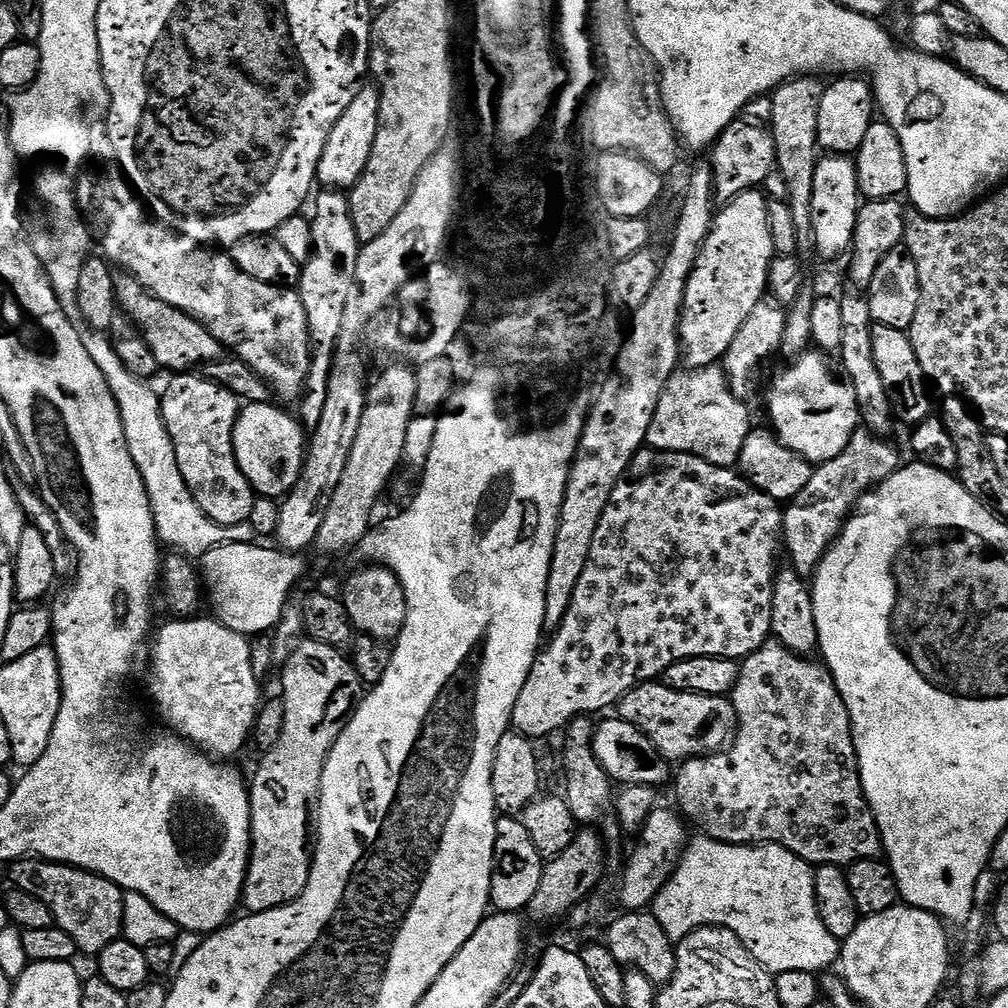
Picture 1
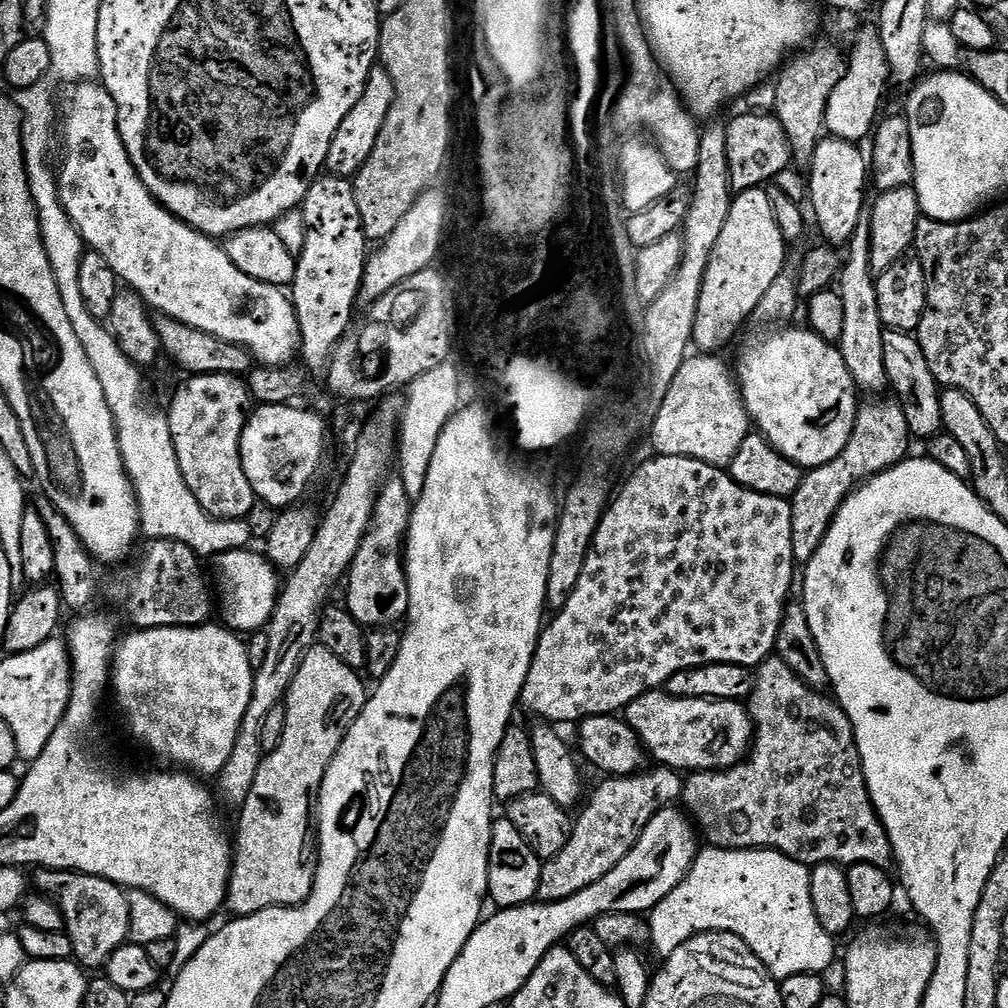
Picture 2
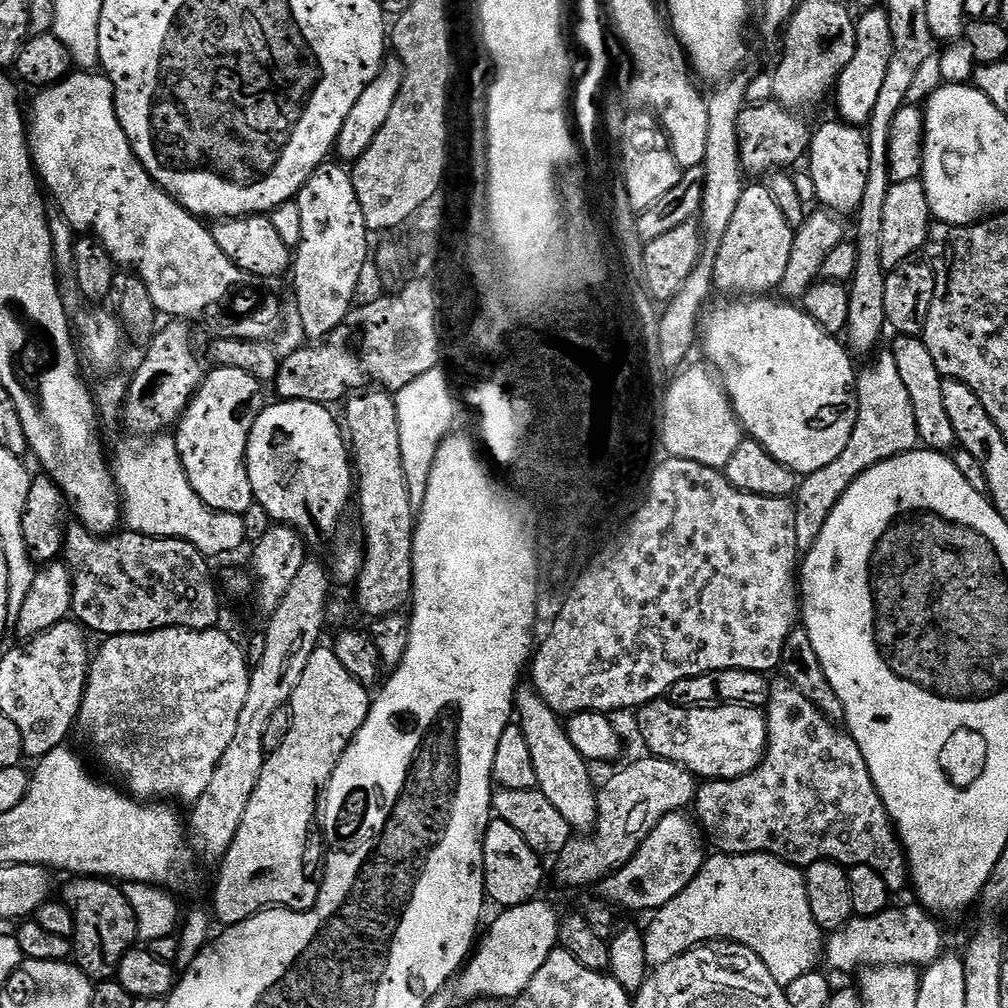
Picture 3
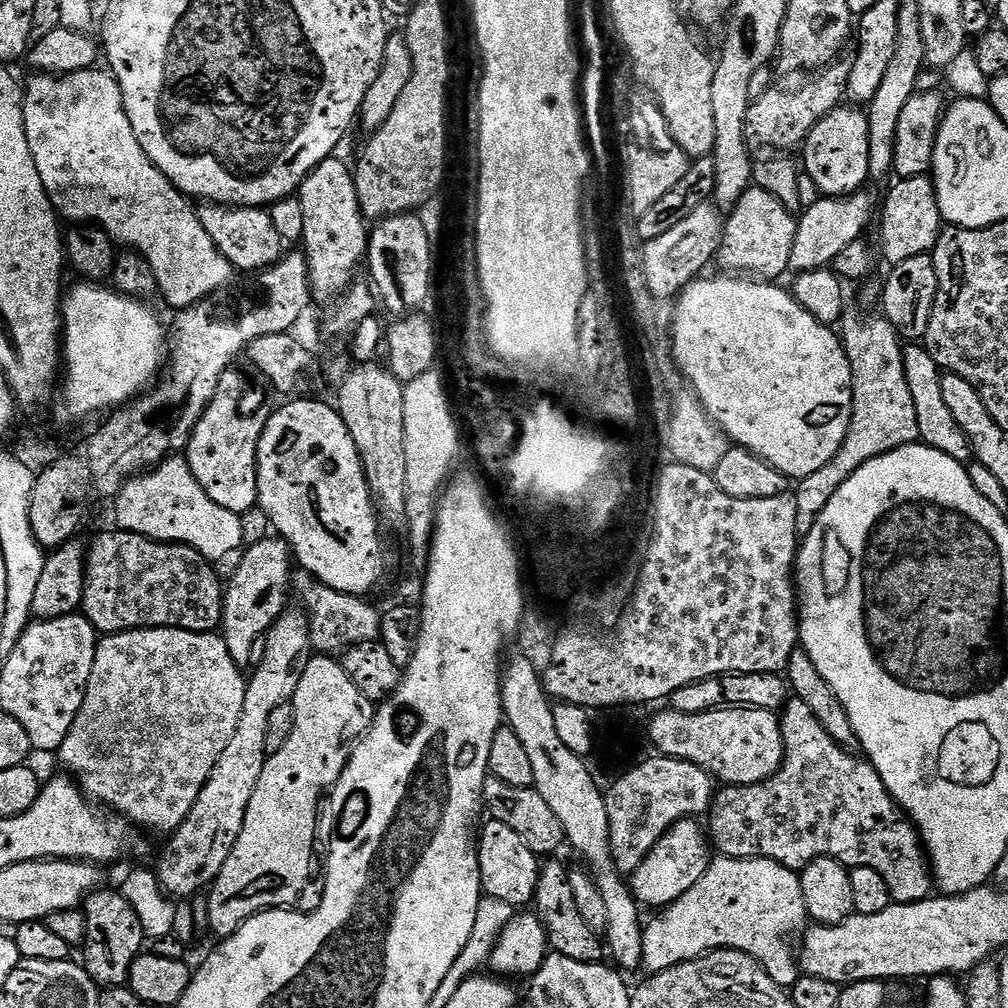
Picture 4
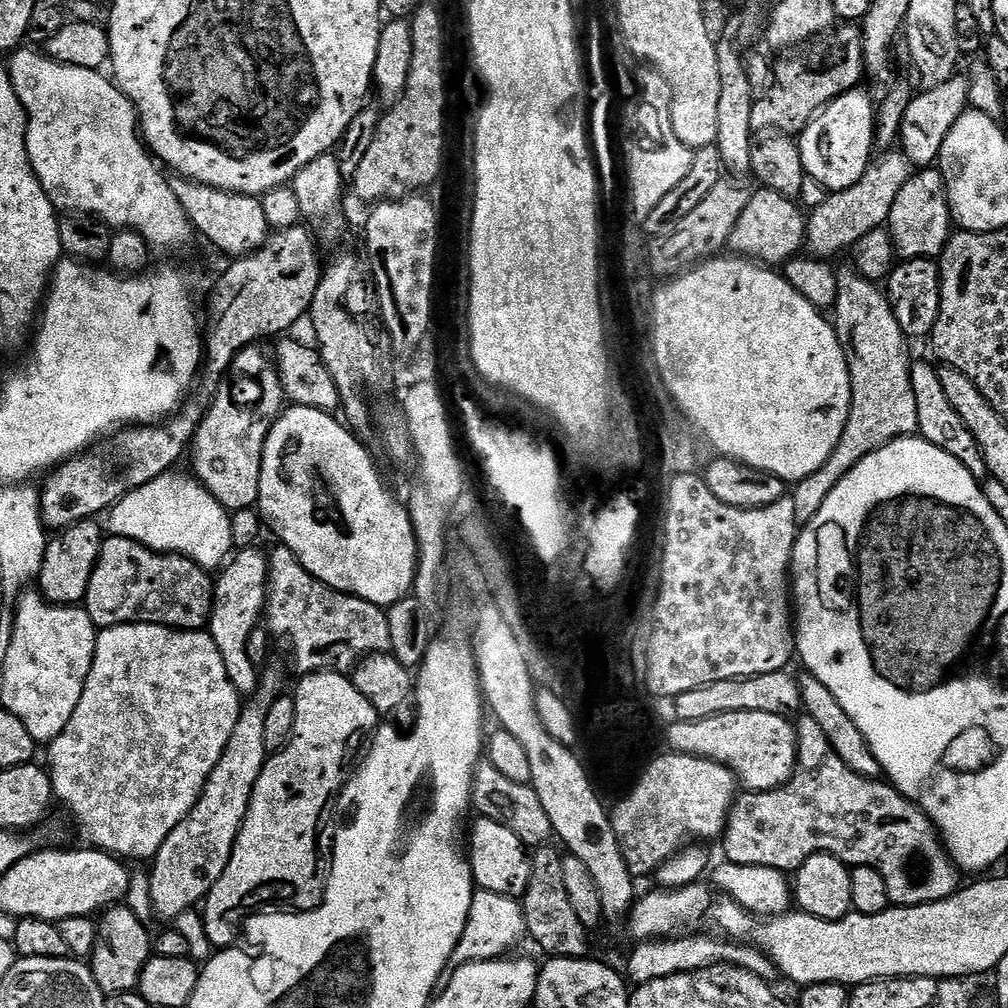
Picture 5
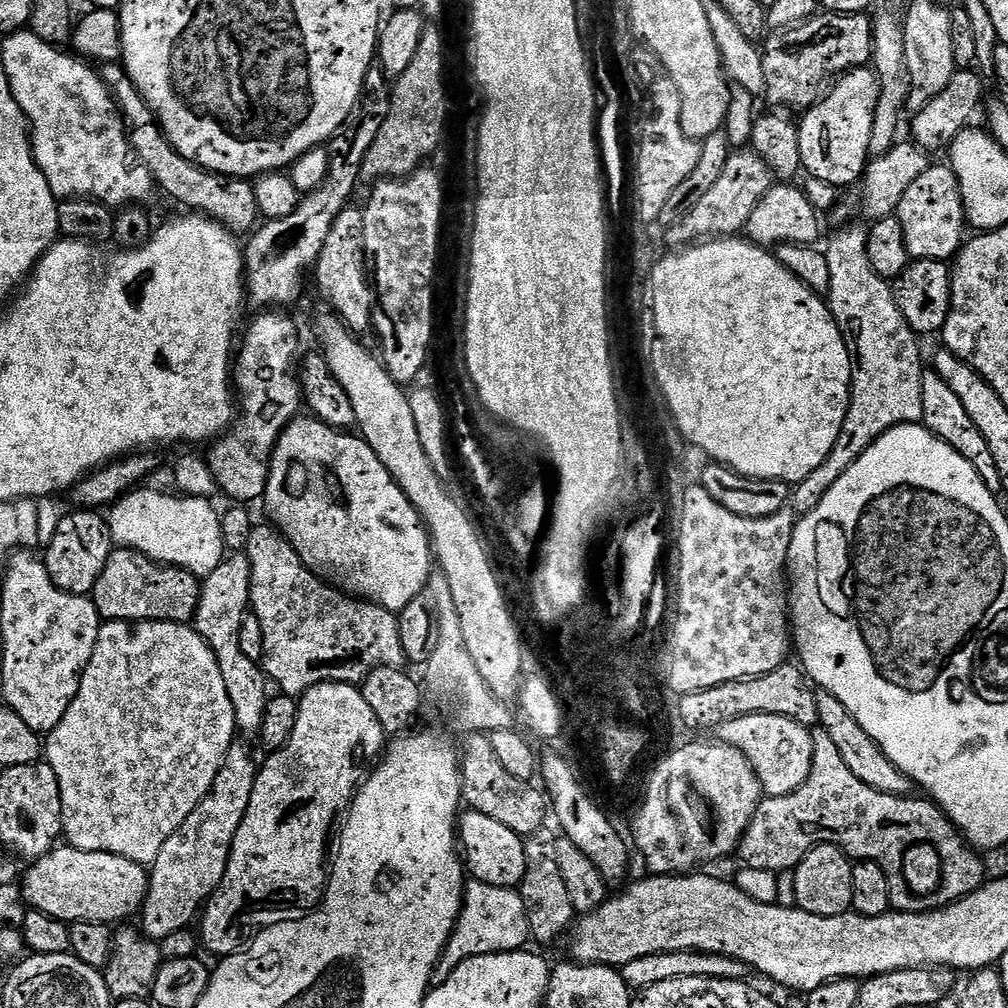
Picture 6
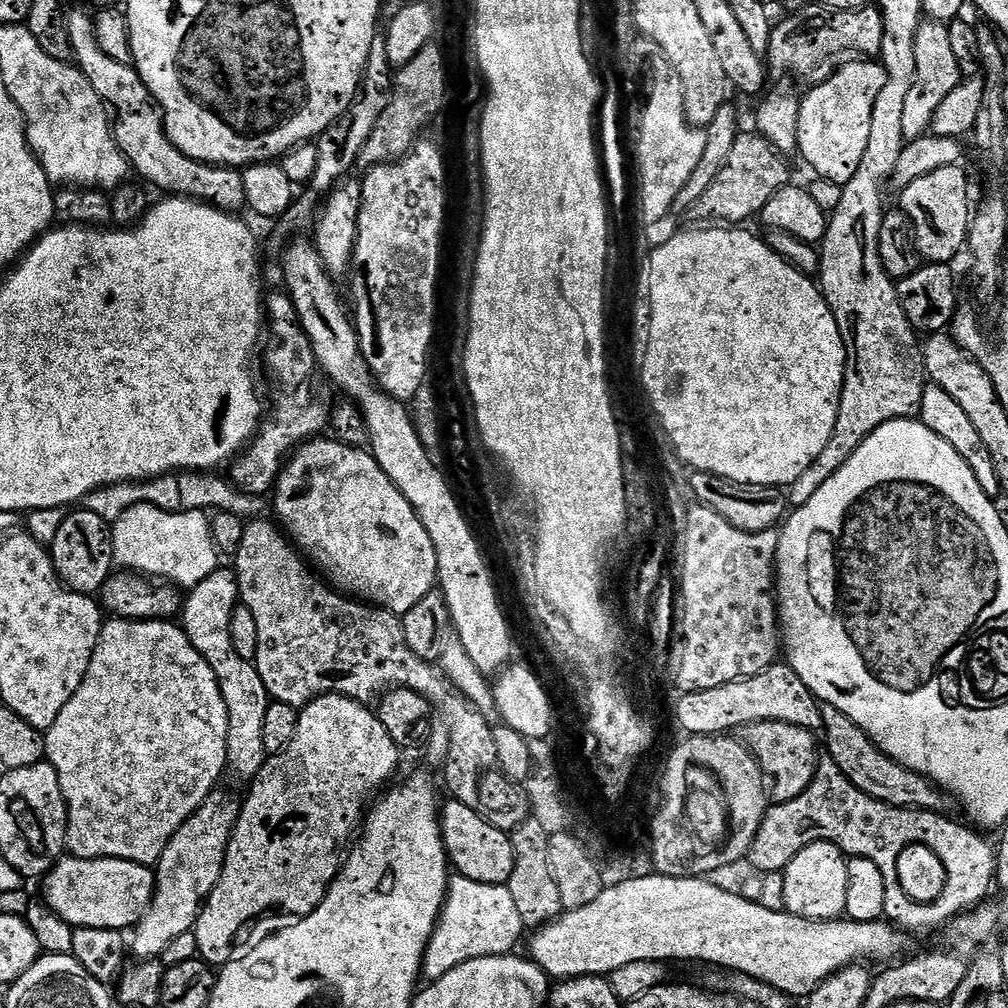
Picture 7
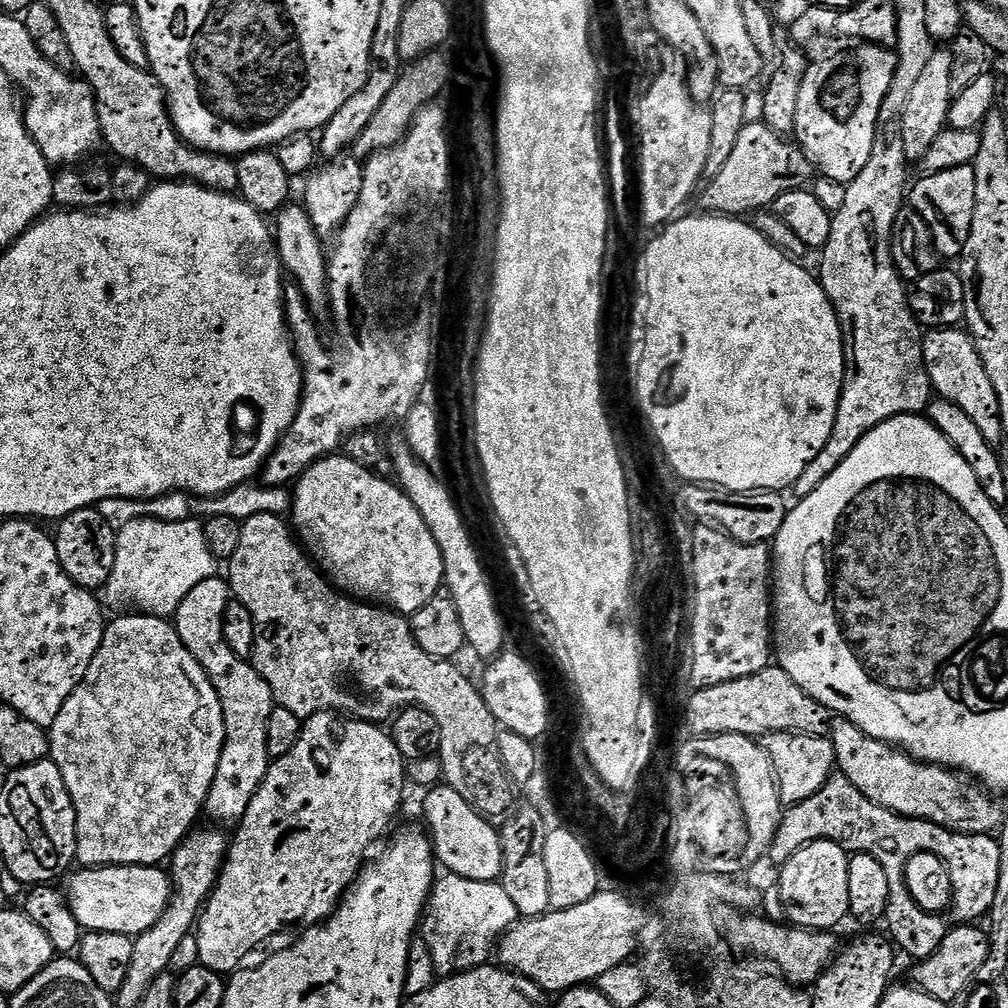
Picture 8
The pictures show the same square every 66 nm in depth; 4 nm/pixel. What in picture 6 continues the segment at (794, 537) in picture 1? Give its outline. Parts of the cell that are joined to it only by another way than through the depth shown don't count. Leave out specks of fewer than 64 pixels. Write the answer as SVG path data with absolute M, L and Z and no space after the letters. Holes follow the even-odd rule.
M849 222L843 225L832 236L828 248L824 252L826 262L830 262L830 286L826 293L828 309L832 311L834 322L838 322L838 330L848 347L850 362L852 363L852 387L848 393L848 409L846 418L842 422L842 430L838 434L838 442L834 442L834 450L826 454L826 462L817 466L811 474L806 474L802 482L798 482L790 492L790 507L797 517L806 515L854 466L854 462L872 445L875 440L882 438L891 428L897 428L900 424L920 424L923 421L922 414L922 378L926 371L926 364L920 361L920 344L917 333L902 318L902 310L894 302L892 285L876 273L874 266L870 266L870 254L868 253L868 228L865 225Z

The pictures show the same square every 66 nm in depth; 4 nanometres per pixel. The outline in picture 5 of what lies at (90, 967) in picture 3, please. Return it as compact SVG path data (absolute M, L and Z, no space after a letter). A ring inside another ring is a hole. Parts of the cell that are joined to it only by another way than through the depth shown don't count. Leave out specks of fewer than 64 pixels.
M113 906L99 917L100 936L90 957L90 967L105 997L137 991L140 975L146 962L152 959L153 937L148 936L149 925L140 920L126 906Z

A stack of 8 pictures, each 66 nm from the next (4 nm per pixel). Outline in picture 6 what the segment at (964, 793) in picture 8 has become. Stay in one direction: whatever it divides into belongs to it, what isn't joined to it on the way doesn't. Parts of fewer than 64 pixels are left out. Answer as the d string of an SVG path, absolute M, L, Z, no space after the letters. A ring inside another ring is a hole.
M820 690L817 691L816 701L820 719L819 727L826 734L830 734L830 742L834 742L838 754L842 754L842 762L846 762L850 774L854 774L858 782L866 782L866 786L874 786L874 790L891 796L906 796L913 791L914 785L908 776L902 774L902 770L895 768L890 758L886 758L883 750L872 741L870 734L866 734L866 730L862 730L862 726L858 726L854 714L850 714L850 710L846 710L846 706L838 702L838 698Z

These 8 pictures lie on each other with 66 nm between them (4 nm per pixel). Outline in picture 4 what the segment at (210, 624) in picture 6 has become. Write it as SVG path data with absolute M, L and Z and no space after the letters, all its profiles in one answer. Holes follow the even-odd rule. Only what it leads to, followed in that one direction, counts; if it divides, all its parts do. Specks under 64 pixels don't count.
M279 538L247 545L240 558L240 565L237 566L232 581L228 580L223 589L224 609L221 612L219 631L226 642L226 650L230 650L230 658L237 667L244 670L250 665L253 643L260 636L267 636L272 623L286 610L284 599L288 596L294 564L292 549L285 540Z

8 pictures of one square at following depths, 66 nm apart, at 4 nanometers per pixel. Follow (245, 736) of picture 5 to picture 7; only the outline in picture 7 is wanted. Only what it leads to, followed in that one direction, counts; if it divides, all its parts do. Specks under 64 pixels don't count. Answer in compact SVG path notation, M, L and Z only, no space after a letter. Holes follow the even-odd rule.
M214 790L211 792L211 794L202 802L202 806L198 810L194 810L194 814L190 814L190 818L186 818L186 822L182 822L182 826L171 836L171 838L169 838L166 850L162 850L159 860L157 860L154 865L154 871L156 874L156 893L152 896L152 901L146 910L146 914L138 923L136 923L135 928L131 929L130 932L130 952L131 955L132 952L136 955L135 959L137 961L143 962L159 958L162 954L162 950L166 950L166 946L170 946L170 942L174 942L174 938L179 938L182 934L193 931L196 926L196 920L200 917L200 910L204 907L205 900L207 900L208 896L214 890L214 886L218 886L218 878L222 874L222 866L226 862L226 850L228 849L228 843L232 837L234 826L240 817L241 806L241 801L239 799L235 800L230 793L220 791L221 790Z

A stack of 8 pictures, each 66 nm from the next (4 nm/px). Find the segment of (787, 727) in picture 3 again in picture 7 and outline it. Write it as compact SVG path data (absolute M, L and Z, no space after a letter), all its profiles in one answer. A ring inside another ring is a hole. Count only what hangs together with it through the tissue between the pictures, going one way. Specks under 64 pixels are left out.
M824 754L819 757L810 786L806 786L798 798L772 804L765 811L758 834L747 845L746 852L749 862L757 868L757 873L780 874L794 858L794 854L814 842L828 840L841 848L845 856L865 856L874 862L874 866L878 866L878 870L882 870L882 878L886 878L884 915L897 929L908 930L911 926L908 912L912 916L920 916L921 926L928 928L935 922L936 916L940 920L951 921L981 903L987 897L984 895L994 888L996 854L993 845L988 845L980 837L983 835L979 831L964 824L951 820L944 812L931 812L925 808L896 808L892 804L870 798L870 794L858 790L858 786L854 786L854 782L850 782L850 778L838 770L831 756ZM908 844L925 844L934 850L934 854L938 854L942 866L946 866L947 890L938 894L935 903L913 902L902 890L898 878L898 854L902 854Z

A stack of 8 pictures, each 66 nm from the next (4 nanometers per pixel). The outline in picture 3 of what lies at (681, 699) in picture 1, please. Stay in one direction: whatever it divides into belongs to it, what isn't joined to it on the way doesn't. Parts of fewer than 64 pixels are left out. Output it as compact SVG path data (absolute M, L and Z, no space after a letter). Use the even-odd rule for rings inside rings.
M667 698L651 700L639 709L636 724L640 727L640 736L657 760L669 760L681 764L687 772L701 781L733 780L750 774L764 762L764 753L768 751L768 718L759 708L741 704L717 704L698 708L683 708Z

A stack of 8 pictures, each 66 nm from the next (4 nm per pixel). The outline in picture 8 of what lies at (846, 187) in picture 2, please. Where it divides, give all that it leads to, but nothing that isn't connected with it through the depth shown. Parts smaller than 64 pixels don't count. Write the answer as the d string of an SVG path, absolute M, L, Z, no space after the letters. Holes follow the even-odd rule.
M856 42L851 46L853 48L832 52L821 60L813 59L809 63L808 73L802 82L802 94L798 94L798 118L794 133L795 143L806 153L815 171L821 177L844 185L862 174L862 166L866 166L870 150L874 150L878 114L896 73L896 55L887 47L876 42Z

